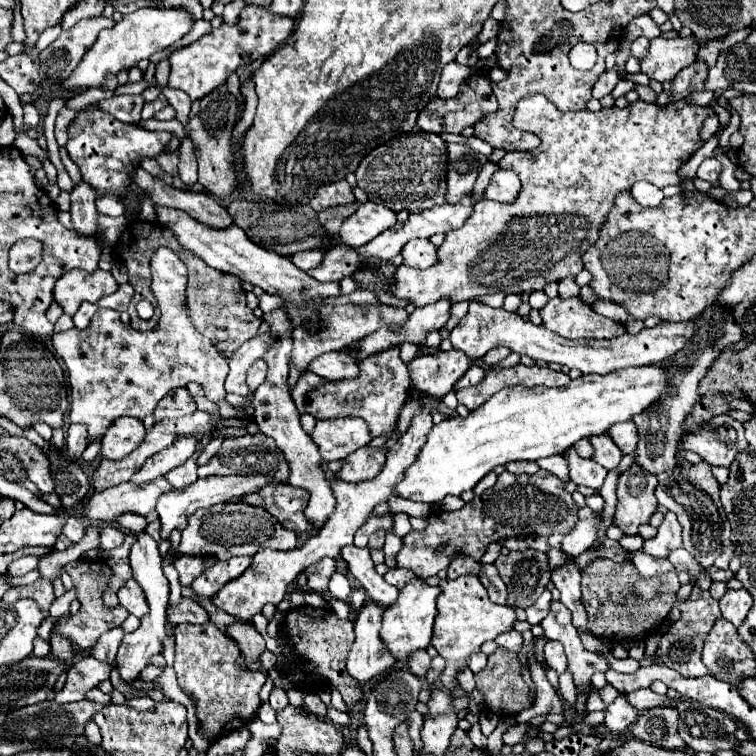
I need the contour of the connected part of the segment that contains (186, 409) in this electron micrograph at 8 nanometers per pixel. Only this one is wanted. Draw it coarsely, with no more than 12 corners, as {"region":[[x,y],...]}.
{"region":[[187,387],[169,391],[157,403],[157,419],[177,419],[197,409]]}

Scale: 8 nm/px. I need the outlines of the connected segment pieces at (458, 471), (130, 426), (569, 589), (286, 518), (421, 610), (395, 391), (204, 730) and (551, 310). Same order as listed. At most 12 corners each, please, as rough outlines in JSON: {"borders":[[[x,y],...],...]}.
{"borders":[[[667,371],[505,387],[433,425],[395,495],[429,505],[657,401]],[[119,417],[103,435],[101,457],[123,459],[141,443],[141,419]],[[575,561],[551,575],[577,631],[587,631],[581,571]],[[267,483],[241,497],[285,529],[313,531],[305,517],[309,491]],[[411,579],[383,611],[381,639],[401,667],[431,643],[441,587]],[[399,347],[329,383],[305,371],[291,389],[299,413],[357,415],[391,437],[409,391]],[[211,621],[175,627],[179,687],[213,741],[259,709],[263,673]],[[579,297],[549,299],[543,327],[567,339],[613,339],[623,323]]]}

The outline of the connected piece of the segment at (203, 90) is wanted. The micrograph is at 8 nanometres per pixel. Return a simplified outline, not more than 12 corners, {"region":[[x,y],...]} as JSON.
{"region":[[247,5],[171,55],[169,87],[191,101],[271,55],[295,21]]}

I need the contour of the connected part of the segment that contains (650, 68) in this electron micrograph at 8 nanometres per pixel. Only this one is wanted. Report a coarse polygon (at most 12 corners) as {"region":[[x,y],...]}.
{"region":[[657,37],[641,71],[661,83],[699,59],[707,41]]}

